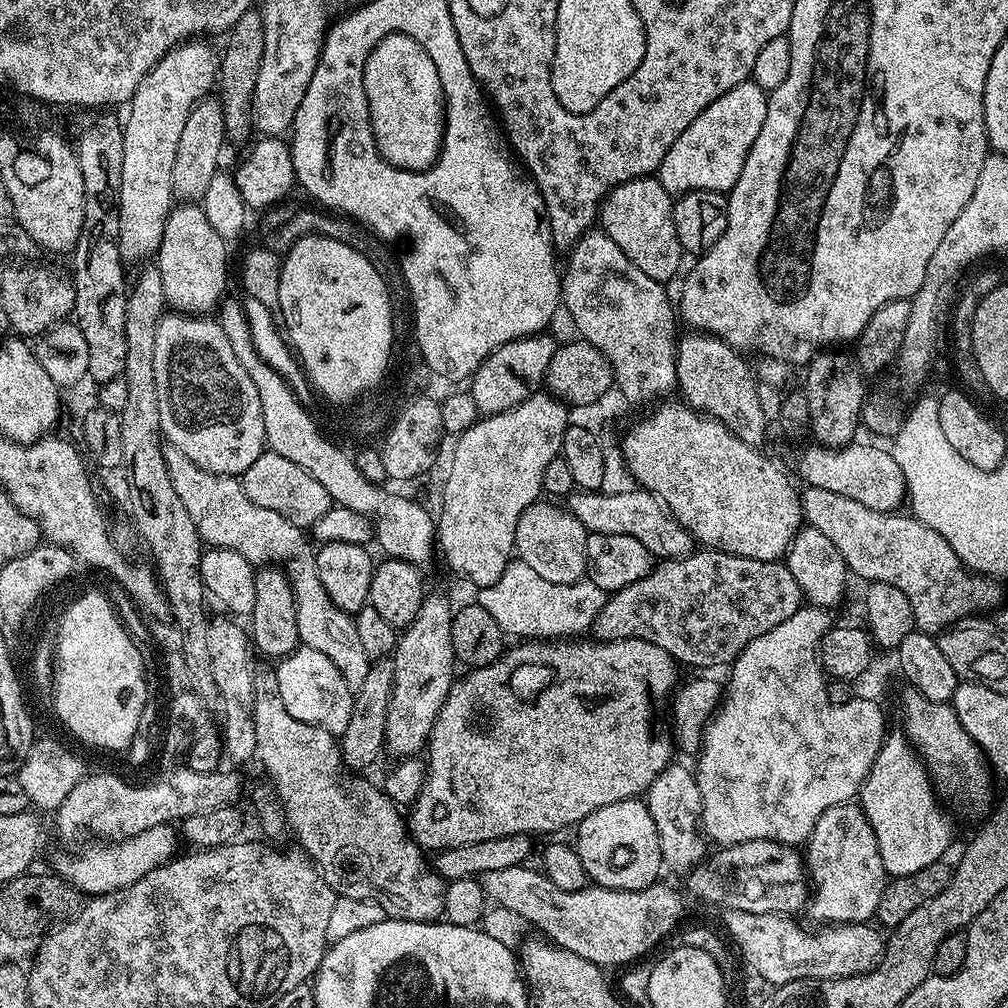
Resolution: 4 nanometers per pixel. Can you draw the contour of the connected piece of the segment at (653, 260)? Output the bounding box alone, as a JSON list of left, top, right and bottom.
[598,175,686,282]

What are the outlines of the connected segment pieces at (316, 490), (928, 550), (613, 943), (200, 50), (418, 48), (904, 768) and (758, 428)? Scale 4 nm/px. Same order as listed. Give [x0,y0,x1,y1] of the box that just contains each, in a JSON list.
[[242,450,333,529],[800,487,996,634],[482,864,686,966],[116,38,220,266],[363,32,446,172],[858,731,952,877],[676,330,770,445]]

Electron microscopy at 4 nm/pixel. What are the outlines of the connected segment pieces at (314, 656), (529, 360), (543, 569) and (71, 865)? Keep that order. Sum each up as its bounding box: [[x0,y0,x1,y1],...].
[[275,646,354,738],[470,334,558,416],[515,502,588,584],[55,824,178,897]]

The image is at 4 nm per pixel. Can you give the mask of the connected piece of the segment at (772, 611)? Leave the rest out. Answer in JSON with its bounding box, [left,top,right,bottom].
[590,550,805,670]

